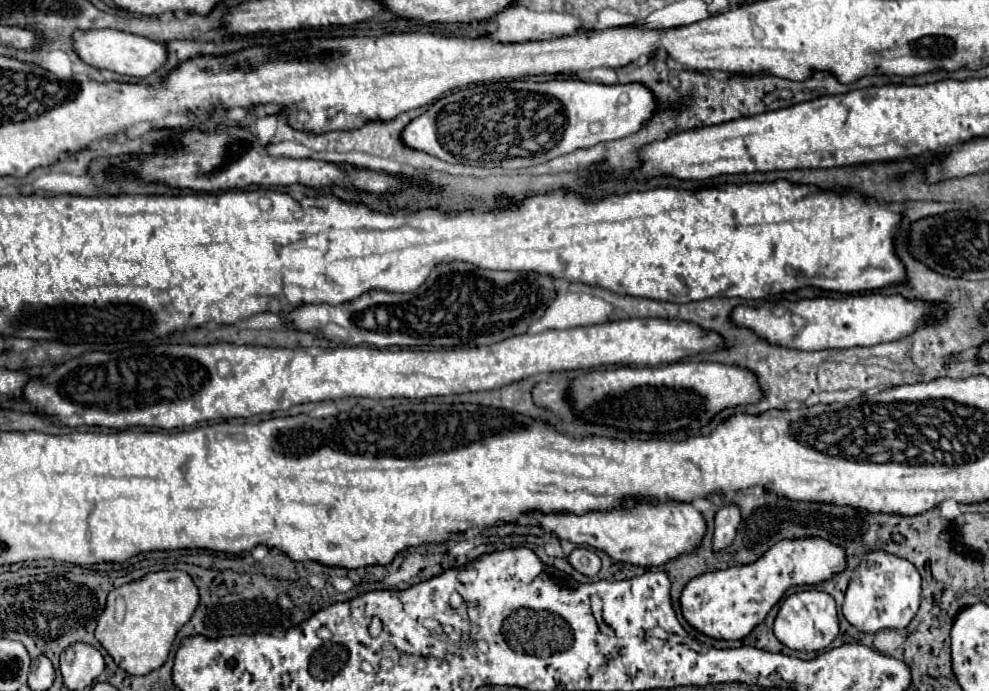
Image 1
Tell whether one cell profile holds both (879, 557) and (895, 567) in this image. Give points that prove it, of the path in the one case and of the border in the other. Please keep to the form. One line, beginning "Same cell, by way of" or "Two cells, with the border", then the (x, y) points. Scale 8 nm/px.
Same cell, by way of (886, 562), (894, 567)

